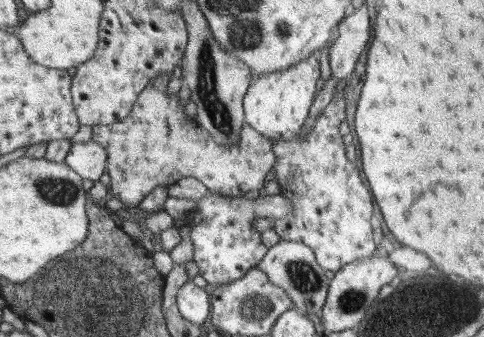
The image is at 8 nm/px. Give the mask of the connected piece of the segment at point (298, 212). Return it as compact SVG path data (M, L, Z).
M345 91L334 94L333 100L321 115L317 117L311 133L306 139L295 137L291 140L274 141L273 151L277 160L274 166L273 178L279 182L283 196L287 196L293 202L293 213L286 217L276 219L273 228L281 235L282 240L303 242L310 246L319 264L325 270L333 273L340 271L345 265L359 259L367 259L375 254L379 245L375 244L375 232L371 228L373 220L374 196L371 187L367 186L361 178L361 170L356 166L352 156L347 156L347 146L343 142L343 134L340 128L347 118L347 97Z

